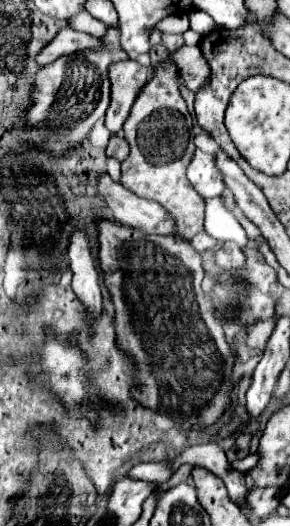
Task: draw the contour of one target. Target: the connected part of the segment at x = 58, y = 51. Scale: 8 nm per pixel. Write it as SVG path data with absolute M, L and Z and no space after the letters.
M64 27L56 33L56 37L46 47L42 47L42 51L36 55L36 63L42 67L42 65L48 65L50 61L56 61L56 57L80 53L80 51L92 49L96 45L100 45L100 41L96 37L74 31L70 27Z

